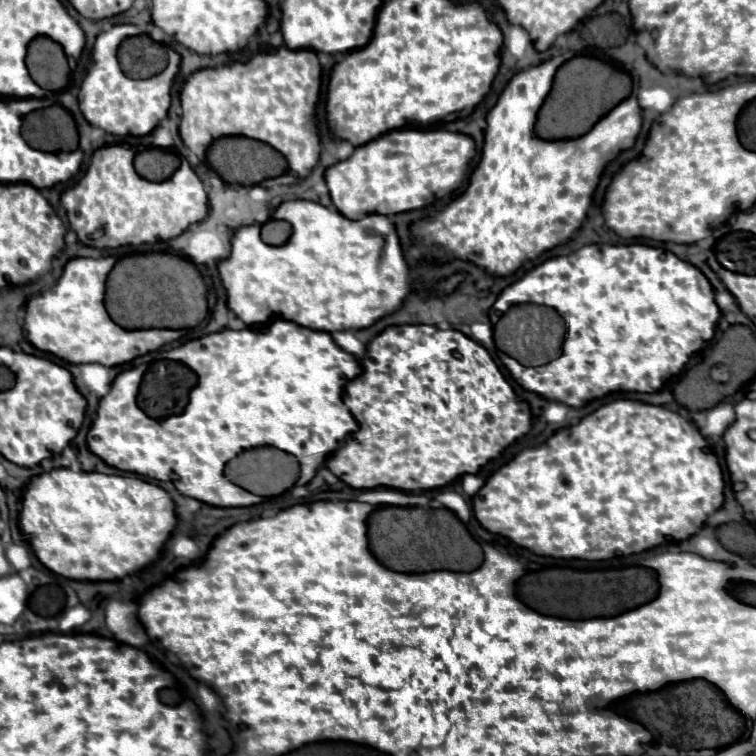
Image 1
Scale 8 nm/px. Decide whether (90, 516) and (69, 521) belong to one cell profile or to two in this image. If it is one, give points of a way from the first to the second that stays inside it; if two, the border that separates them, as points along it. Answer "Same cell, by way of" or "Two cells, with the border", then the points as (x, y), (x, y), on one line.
Same cell, by way of (79, 519)

